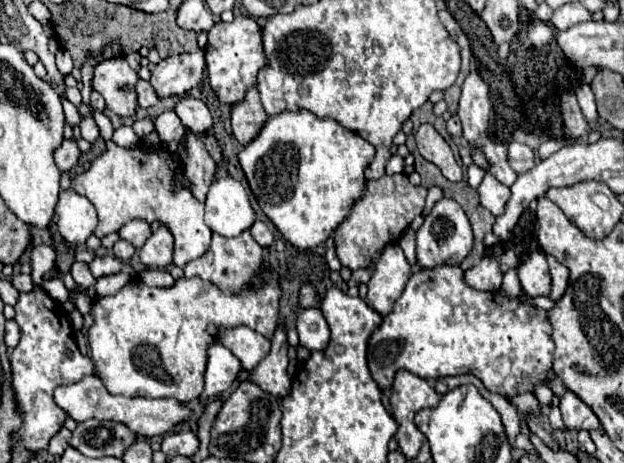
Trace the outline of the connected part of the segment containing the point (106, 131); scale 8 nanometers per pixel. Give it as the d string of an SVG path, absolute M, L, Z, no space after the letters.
M95 111L93 114L93 118L95 119L99 127L100 136L105 141L110 141L112 139L112 135L114 132L114 129L112 127L110 120L103 114L103 112L100 112L100 111Z

